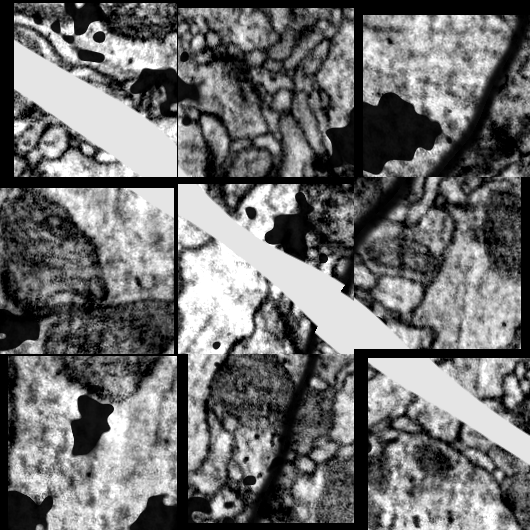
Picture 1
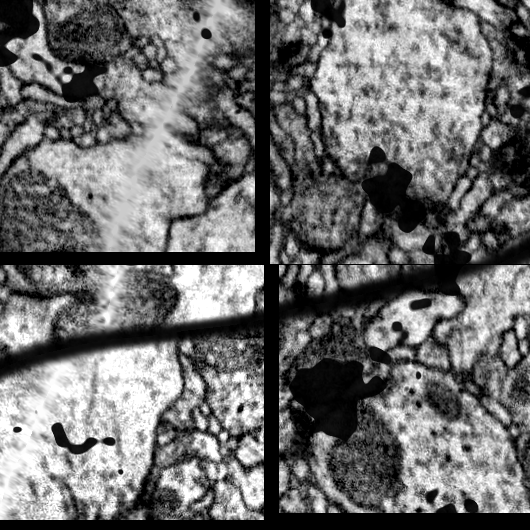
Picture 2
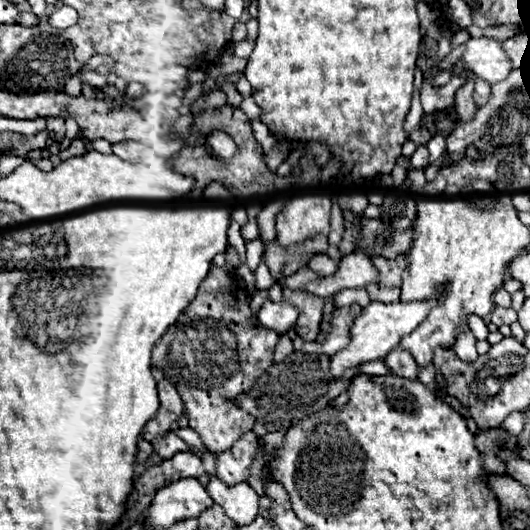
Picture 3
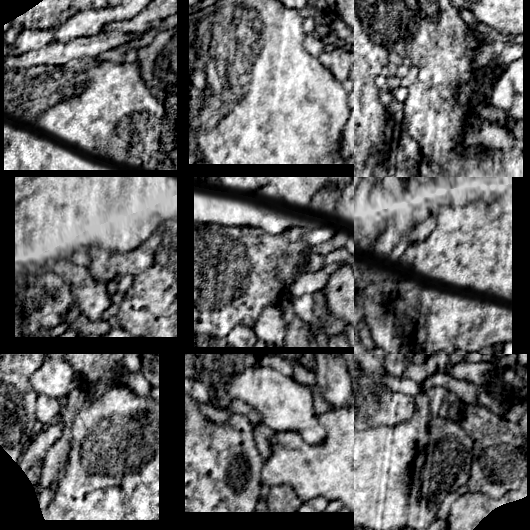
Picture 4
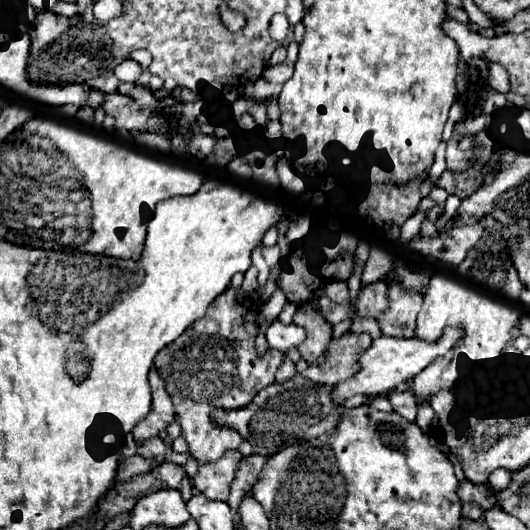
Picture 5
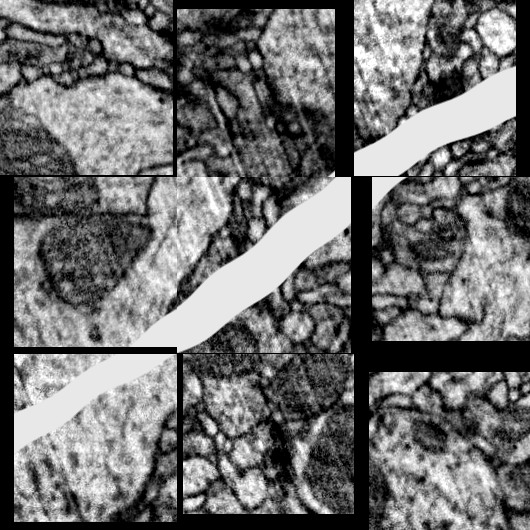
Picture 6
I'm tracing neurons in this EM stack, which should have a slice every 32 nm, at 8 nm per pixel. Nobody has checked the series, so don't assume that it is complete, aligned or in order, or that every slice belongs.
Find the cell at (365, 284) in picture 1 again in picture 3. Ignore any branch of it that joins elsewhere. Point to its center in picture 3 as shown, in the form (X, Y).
(323, 265)

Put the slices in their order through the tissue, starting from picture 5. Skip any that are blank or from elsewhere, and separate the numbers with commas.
5, 3, 6, 2, 4, 1

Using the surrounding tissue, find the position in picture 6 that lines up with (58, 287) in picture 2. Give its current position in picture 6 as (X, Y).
(45, 213)

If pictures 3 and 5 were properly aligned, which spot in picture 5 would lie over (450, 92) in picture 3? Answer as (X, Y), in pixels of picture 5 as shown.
(475, 155)

